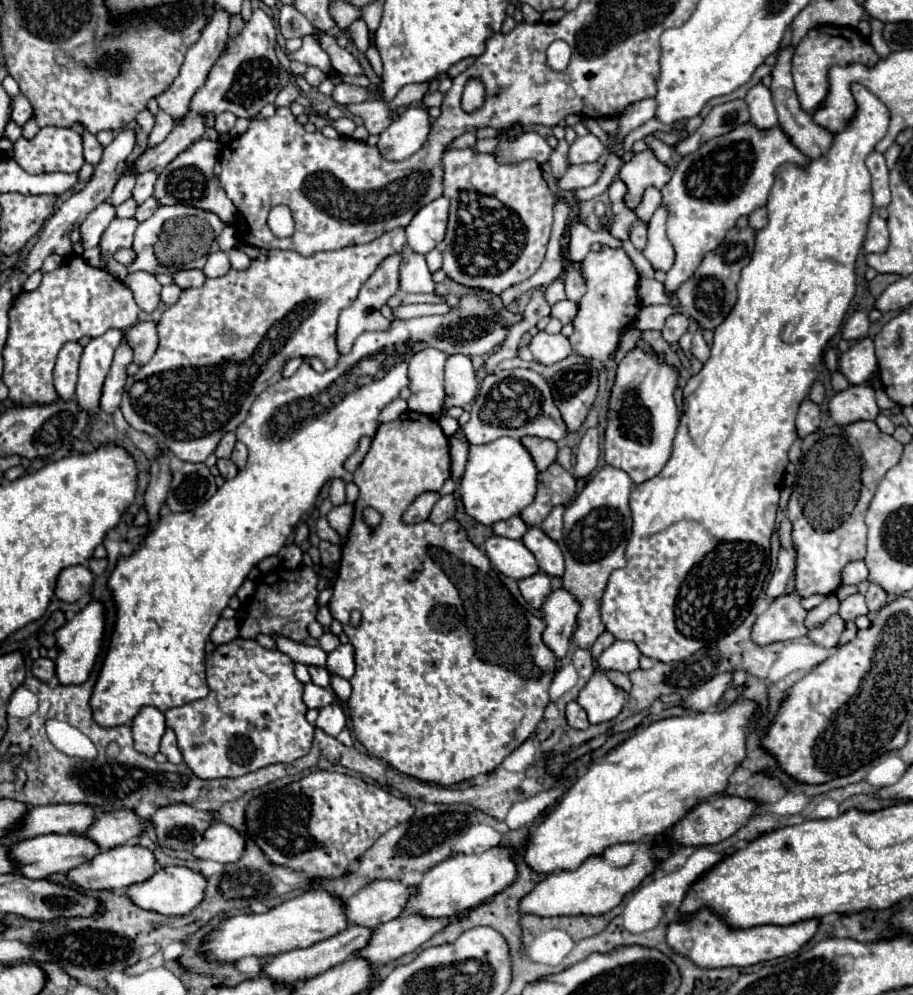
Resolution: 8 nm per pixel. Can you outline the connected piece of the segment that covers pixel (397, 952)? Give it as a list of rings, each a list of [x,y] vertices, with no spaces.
[[[403,913],[401,917],[379,925],[373,931],[369,945],[357,955],[367,957],[373,965],[383,965],[415,951],[449,923],[453,923],[453,919],[417,919],[417,915]]]

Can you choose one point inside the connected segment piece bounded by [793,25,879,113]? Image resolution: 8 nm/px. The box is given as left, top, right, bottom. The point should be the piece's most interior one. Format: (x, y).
(823, 47)

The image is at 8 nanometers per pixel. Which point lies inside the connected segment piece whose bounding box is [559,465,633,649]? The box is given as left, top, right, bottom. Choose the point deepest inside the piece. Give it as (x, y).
(597, 522)

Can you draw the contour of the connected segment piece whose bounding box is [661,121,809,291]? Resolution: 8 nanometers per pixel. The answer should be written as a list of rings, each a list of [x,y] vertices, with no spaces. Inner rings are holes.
[[[751,121],[681,157],[673,179],[661,189],[661,205],[667,209],[667,237],[677,255],[675,265],[667,271],[667,291],[677,291],[693,275],[699,261],[723,241],[741,215],[749,215],[767,203],[775,171],[785,163],[809,163],[809,159],[789,143],[789,135],[781,135],[779,123],[773,131],[757,131]]]

